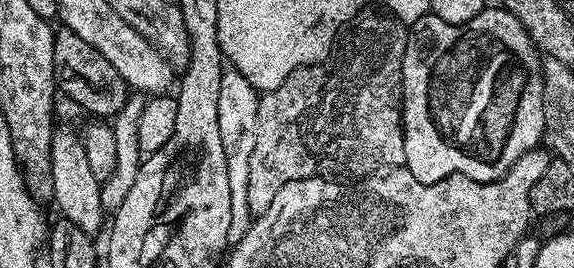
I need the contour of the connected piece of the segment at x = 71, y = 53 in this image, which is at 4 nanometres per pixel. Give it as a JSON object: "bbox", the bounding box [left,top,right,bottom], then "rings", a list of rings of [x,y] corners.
{"bbox":[53,26,131,118],"rings":[[[64,26],[58,27],[53,33],[53,78],[56,87],[69,100],[74,100],[79,107],[91,115],[93,118],[112,118],[129,101],[131,89],[123,82],[119,70],[95,50],[95,46],[90,46],[88,42],[83,42],[75,30]]]}

